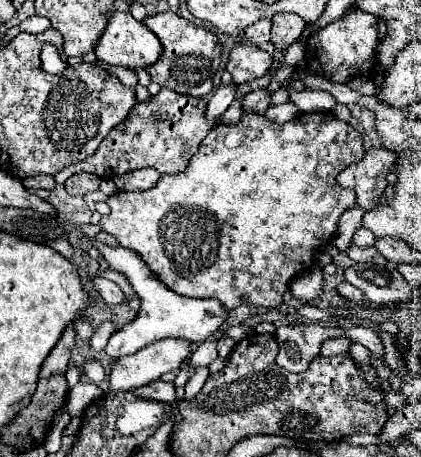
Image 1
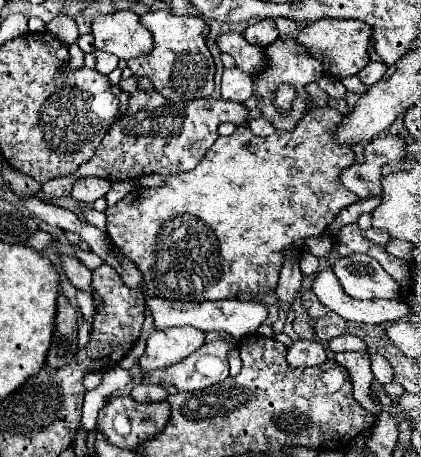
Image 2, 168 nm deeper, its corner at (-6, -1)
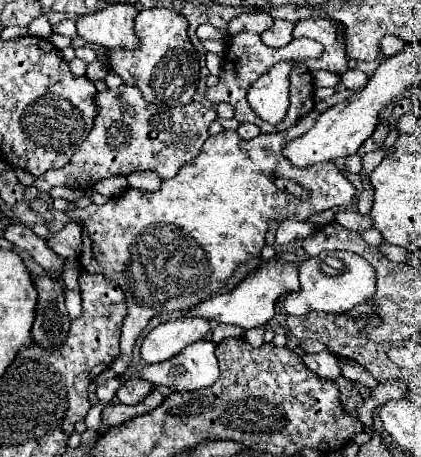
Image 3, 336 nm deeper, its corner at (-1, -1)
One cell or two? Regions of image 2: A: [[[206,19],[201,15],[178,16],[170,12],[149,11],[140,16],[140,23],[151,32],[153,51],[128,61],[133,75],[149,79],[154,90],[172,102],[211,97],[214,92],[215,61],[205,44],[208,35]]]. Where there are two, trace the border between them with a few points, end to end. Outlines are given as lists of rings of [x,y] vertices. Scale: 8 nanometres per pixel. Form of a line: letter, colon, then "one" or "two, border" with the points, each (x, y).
A: one

